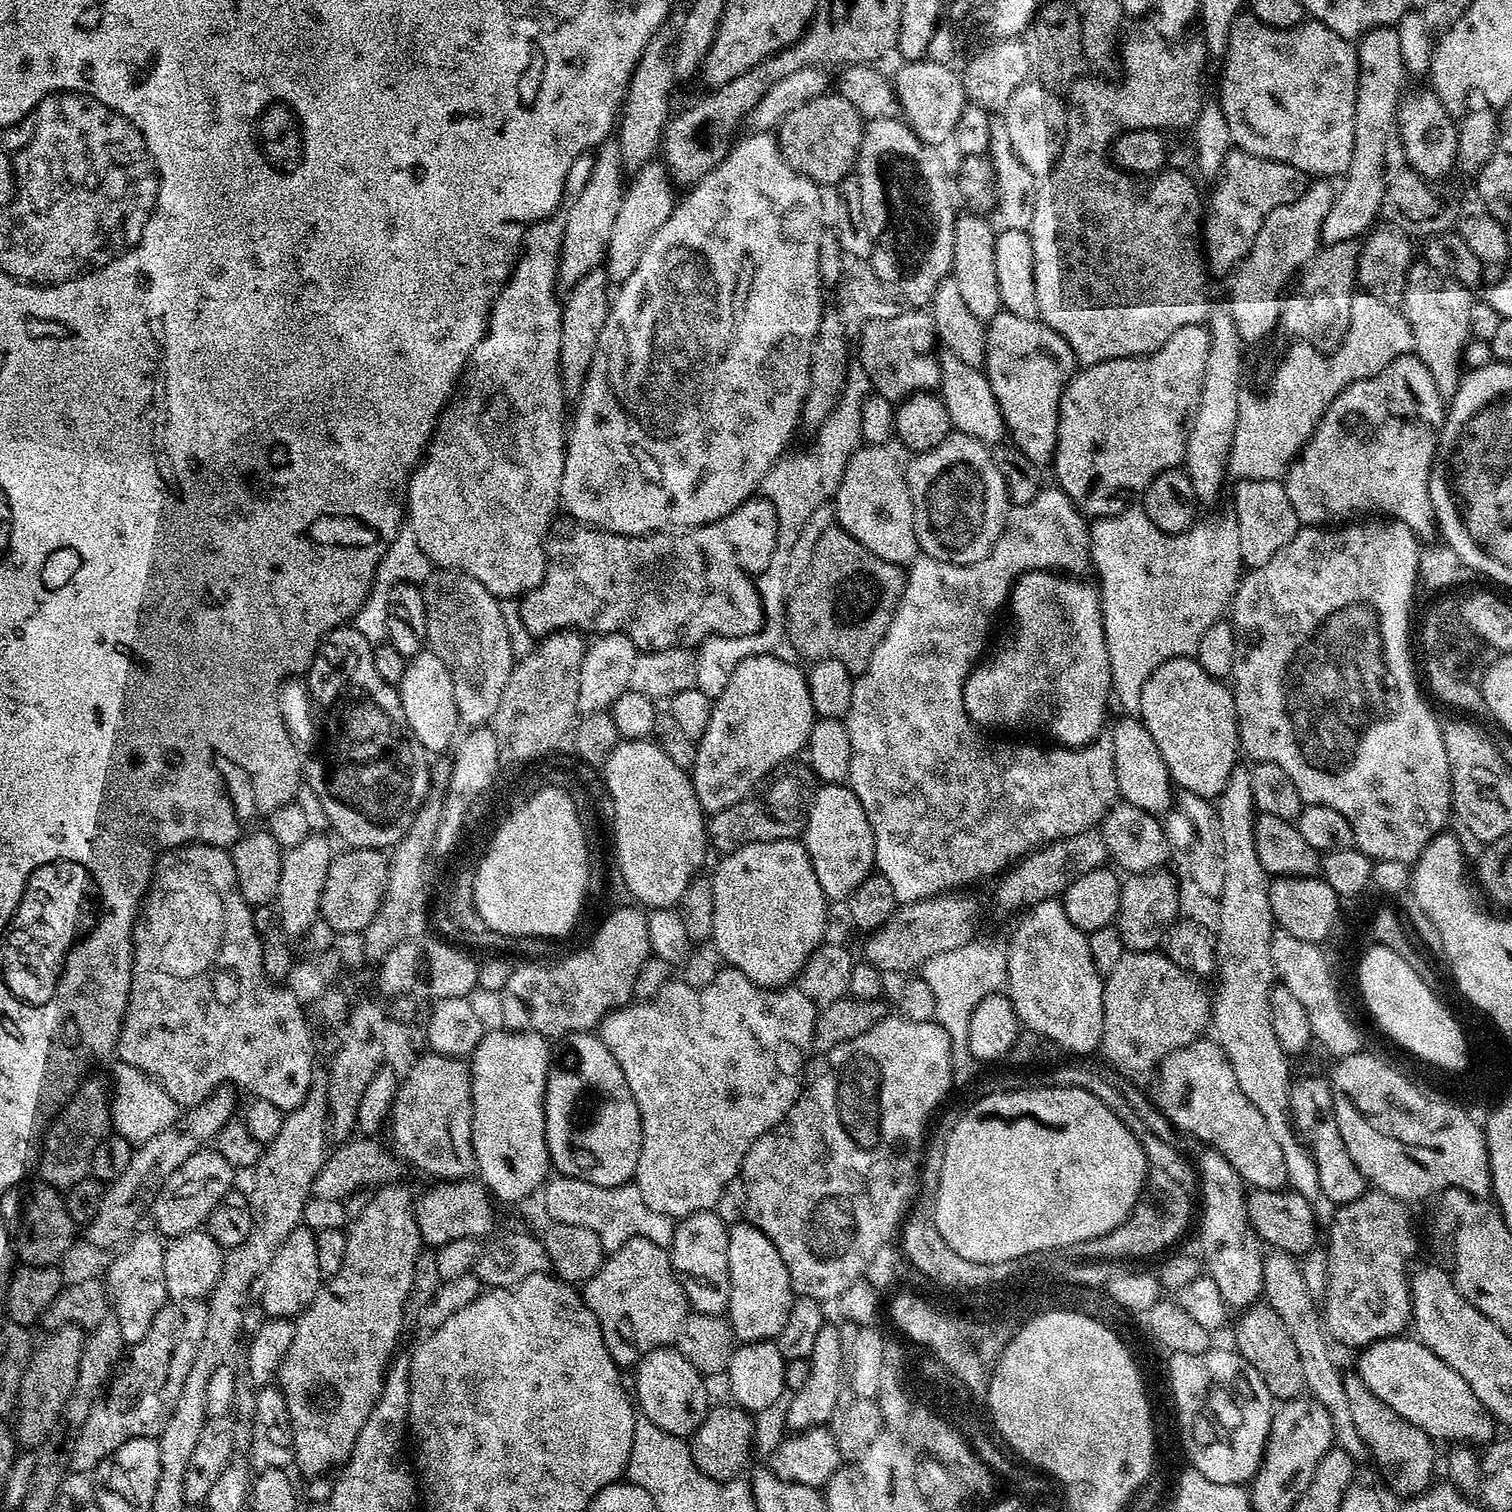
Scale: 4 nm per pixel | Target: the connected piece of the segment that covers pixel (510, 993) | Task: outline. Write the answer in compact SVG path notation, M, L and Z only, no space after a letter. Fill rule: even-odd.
M643 907L620 908L612 912L600 924L600 929L592 936L592 941L581 952L565 958L561 964L524 964L517 967L506 982L498 1000L504 1007L503 1027L510 1032L536 1032L539 1036L567 1038L577 1033L591 1033L608 1017L610 1012L625 1007L633 999L634 980L638 970L652 955L648 912Z

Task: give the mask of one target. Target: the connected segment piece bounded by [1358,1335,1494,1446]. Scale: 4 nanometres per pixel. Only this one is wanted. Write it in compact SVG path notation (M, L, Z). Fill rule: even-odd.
M1403 1335L1392 1337L1390 1340L1380 1340L1359 1353L1360 1377L1378 1394L1394 1414L1406 1418L1418 1430L1422 1430L1433 1441L1449 1440L1449 1445L1456 1446L1484 1446L1493 1439L1492 1428L1494 1421L1488 1412L1474 1398L1474 1390L1438 1354L1415 1338L1409 1340Z

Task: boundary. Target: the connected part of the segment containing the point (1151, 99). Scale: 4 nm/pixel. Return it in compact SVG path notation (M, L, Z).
M1159 38L1160 40L1132 40L1128 45L1125 43L1122 48L1122 56L1124 52L1124 81L1121 84L1111 84L1108 80L1099 80L1096 76L1091 74L1085 75L1083 78L1076 81L1070 89L1072 95L1072 104L1067 105L1068 110L1068 140L1064 144L1064 153L1061 154L1060 159L1056 161L1056 167L1052 169L1050 175L1047 177L1046 183L1040 188L1040 197L1036 203L1036 210L1034 212L1034 222L1030 229L1030 235L1034 242L1034 280L1036 282L1036 289L1038 290L1038 306L1040 307L1039 319L1043 320L1045 324L1049 324L1054 330L1058 330L1058 334L1062 334L1062 338L1066 338L1066 342L1070 342L1070 346L1076 352L1076 359L1081 365L1087 366L1089 364L1097 364L1098 362L1110 362L1118 358L1130 358L1131 356L1146 356L1156 352L1164 343L1171 338L1171 336L1178 330L1182 330L1184 326L1194 326L1195 324L1203 325L1210 315L1210 303L1208 304L1208 280L1210 281L1210 273L1207 269L1207 261L1204 255L1201 241L1196 241L1195 244L1160 244L1160 236L1164 236L1164 232L1168 232L1168 216L1144 216L1144 196L1138 194L1132 197L1132 180L1133 177L1124 169L1116 167L1113 157L1110 155L1110 149L1113 147L1114 141L1123 132L1133 132L1139 128L1155 128L1157 130L1169 130L1168 128L1187 128L1191 129L1193 125L1200 119L1202 100L1200 100L1200 79L1204 76L1204 60L1206 61L1205 46L1199 39L1188 40L1185 44L1176 44L1180 42L1169 42L1167 39Z

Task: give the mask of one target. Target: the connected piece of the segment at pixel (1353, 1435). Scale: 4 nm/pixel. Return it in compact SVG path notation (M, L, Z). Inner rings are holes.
M1288 1254L1272 1255L1276 1256L1269 1255L1264 1261L1263 1299L1274 1310L1274 1314L1278 1314L1278 1318L1282 1318L1286 1330L1290 1330L1290 1338L1294 1338L1294 1348L1298 1350L1298 1358L1302 1358L1302 1374L1304 1375L1305 1389L1310 1393L1311 1399L1316 1400L1322 1406L1326 1406L1326 1410L1332 1416L1332 1425L1336 1435L1335 1443L1342 1450L1346 1450L1346 1454L1350 1454L1353 1460L1357 1462L1363 1461L1363 1456L1366 1456L1364 1439L1358 1434L1358 1430L1354 1426L1354 1417L1350 1414L1350 1401L1346 1399L1346 1386L1344 1385L1342 1371L1340 1372L1339 1366L1332 1361L1332 1356L1328 1353L1330 1340L1326 1335L1326 1328L1322 1323L1321 1313L1318 1311L1317 1301L1313 1300L1310 1291L1306 1288L1306 1281L1303 1278L1299 1263Z

